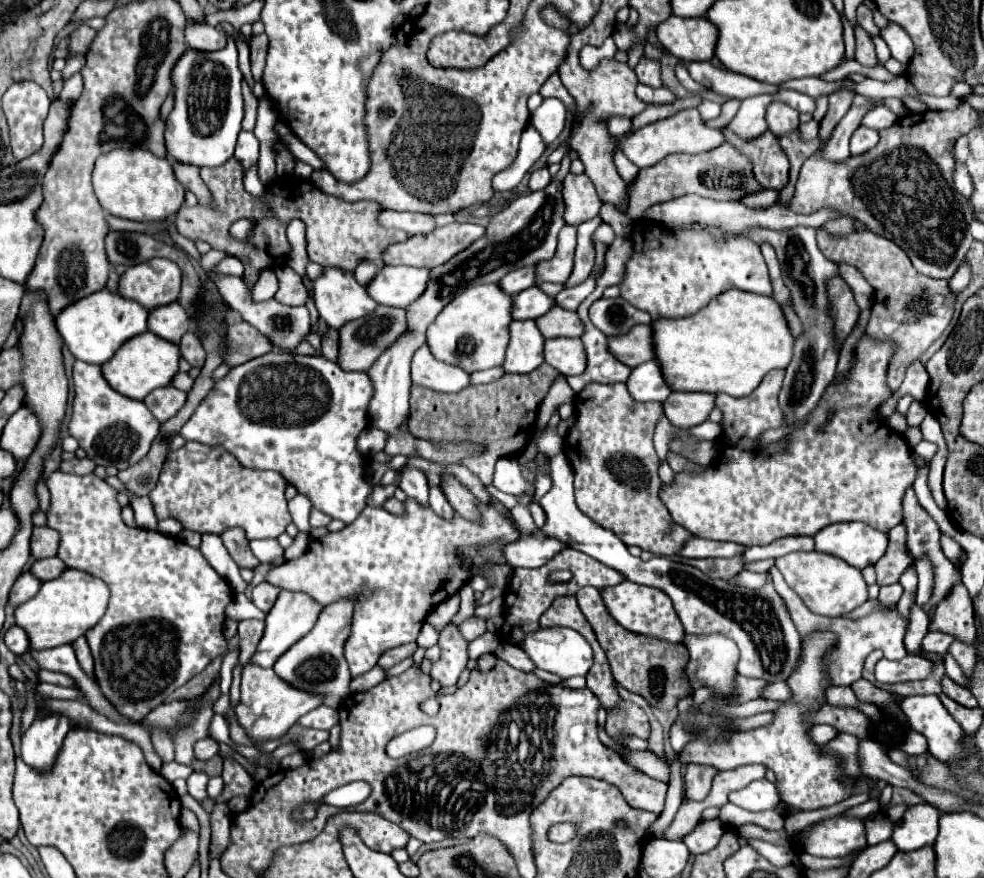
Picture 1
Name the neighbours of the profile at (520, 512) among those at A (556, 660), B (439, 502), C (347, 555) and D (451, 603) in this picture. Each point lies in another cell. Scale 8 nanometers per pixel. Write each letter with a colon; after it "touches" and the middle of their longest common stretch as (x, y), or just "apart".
A: apart
B: apart
C: touches (513, 523)
D: apart

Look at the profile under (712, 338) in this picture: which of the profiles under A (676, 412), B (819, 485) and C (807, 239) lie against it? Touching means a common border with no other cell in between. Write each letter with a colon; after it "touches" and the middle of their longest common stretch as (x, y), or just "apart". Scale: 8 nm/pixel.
A: touches (695, 391)
B: touches (754, 388)
C: touches (792, 355)

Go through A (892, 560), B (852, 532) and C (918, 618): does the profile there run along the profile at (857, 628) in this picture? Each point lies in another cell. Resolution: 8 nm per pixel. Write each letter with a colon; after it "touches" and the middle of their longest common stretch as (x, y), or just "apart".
A: touches (888, 584)
B: apart
C: touches (904, 636)

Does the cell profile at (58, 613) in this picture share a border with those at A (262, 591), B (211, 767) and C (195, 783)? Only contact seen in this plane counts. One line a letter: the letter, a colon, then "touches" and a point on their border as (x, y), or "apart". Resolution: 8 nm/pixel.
A: apart
B: apart
C: apart

